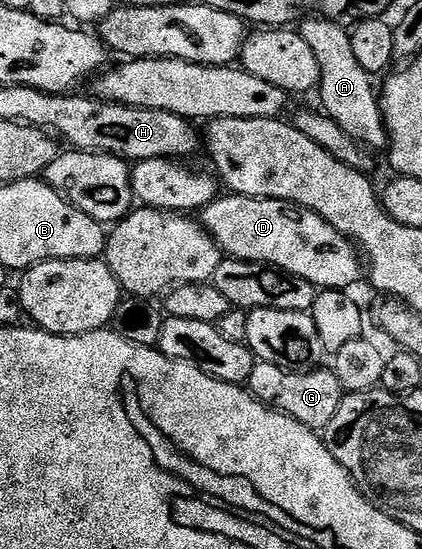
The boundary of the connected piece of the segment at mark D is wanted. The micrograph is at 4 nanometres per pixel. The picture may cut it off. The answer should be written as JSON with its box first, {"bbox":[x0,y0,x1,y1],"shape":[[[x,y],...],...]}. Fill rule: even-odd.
{"bbox":[201,194,361,290],"shape":[[[223,194],[202,209],[201,223],[228,257],[258,264],[272,264],[274,268],[301,274],[301,278],[313,282],[316,289],[347,290],[352,287],[350,284],[355,284],[359,280],[361,256],[356,245],[333,226],[329,226],[329,222],[325,222],[318,214],[301,208],[298,204],[289,204],[286,200],[256,200],[253,196]]]}

